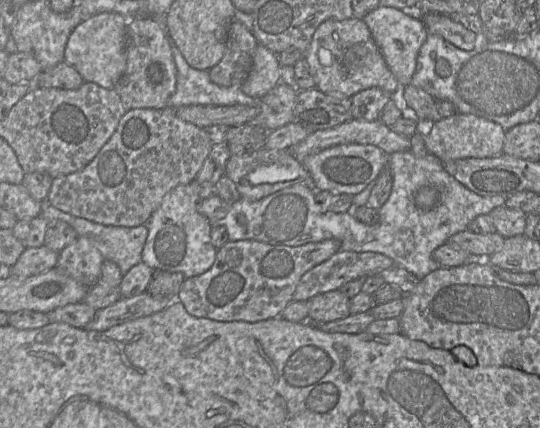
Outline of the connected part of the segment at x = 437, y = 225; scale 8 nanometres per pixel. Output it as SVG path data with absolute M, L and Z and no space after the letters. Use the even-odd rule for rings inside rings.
M423 130L414 133L410 140L409 150L387 155L387 167L393 177L392 189L388 200L378 209L379 221L374 225L360 222L349 212L323 212L309 183L297 183L257 201L240 197L228 204L218 195L212 195L200 200L198 211L207 217L212 227L224 226L229 241L256 240L275 246L295 247L336 239L343 251L384 254L395 262L395 266L422 279L440 267L433 258L435 249L454 234L466 230L476 217L504 205L506 199L480 196L457 181L444 169L443 163L427 151ZM423 187L438 191L438 200L431 209L421 209L415 204L415 195Z

